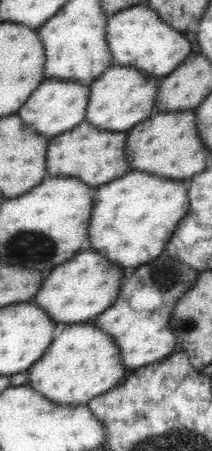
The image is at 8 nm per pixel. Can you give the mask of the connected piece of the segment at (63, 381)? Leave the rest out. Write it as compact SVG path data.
M66 325L66 329L50 343L48 351L28 372L28 383L34 391L60 405L87 405L93 397L120 385L128 373L116 341L102 329L84 325Z

